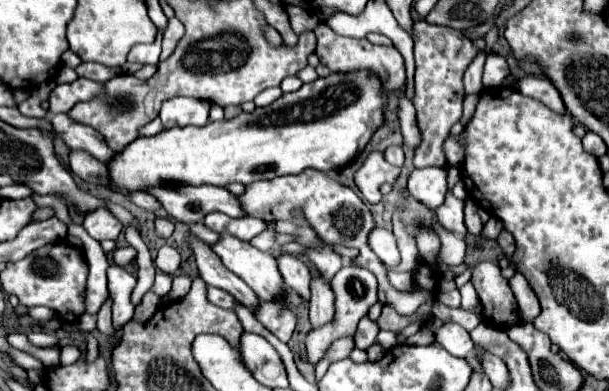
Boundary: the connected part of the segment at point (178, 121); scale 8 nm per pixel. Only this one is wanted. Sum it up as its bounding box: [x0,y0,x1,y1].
[160,96,210,130]

